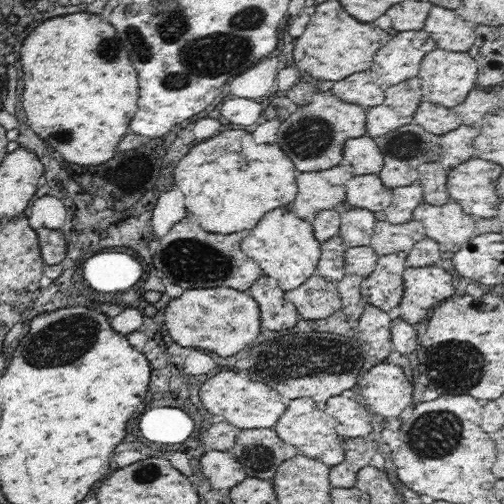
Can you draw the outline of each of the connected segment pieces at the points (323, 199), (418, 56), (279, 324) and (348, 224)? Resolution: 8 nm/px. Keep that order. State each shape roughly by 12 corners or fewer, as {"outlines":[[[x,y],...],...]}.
{"outlines":[[[345,163],[301,173],[285,207],[311,223],[346,200]],[[424,30],[395,31],[373,58],[384,87],[419,74],[438,48]],[[266,274],[246,294],[258,303],[264,330],[288,330],[301,319],[279,282]],[[371,210],[341,214],[339,237],[347,247],[368,246],[377,223]]]}

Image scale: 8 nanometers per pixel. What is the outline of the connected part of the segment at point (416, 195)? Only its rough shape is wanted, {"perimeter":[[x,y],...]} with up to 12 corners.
{"perimeter":[[418,184],[393,188],[384,221],[410,222],[422,202]]}

